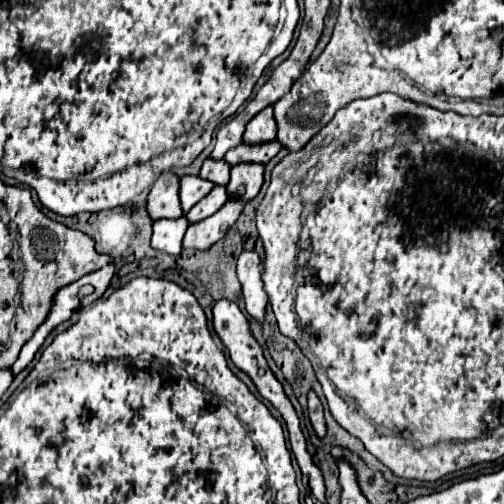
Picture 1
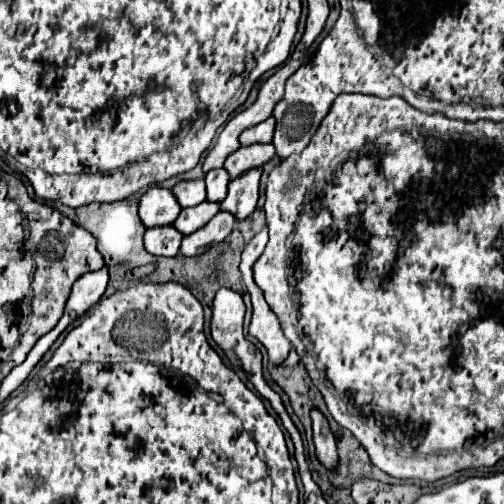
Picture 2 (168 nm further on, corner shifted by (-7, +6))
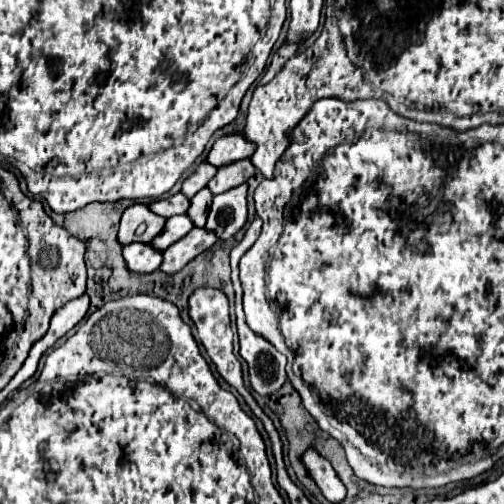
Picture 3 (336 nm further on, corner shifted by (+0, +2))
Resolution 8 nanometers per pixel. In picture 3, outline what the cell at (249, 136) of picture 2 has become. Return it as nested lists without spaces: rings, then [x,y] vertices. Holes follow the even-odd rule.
[[[225,135],[217,139],[207,155],[207,161],[213,167],[223,167],[241,159],[249,159],[253,155],[253,145],[245,141],[245,137],[239,135]]]

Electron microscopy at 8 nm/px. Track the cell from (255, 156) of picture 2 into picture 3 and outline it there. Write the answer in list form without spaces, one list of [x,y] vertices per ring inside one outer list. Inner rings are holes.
[[[243,159],[243,161],[237,161],[233,165],[225,165],[225,167],[219,167],[217,169],[217,175],[209,181],[209,191],[213,195],[219,195],[219,193],[225,193],[241,183],[245,183],[251,175],[253,175],[253,165],[249,159]]]

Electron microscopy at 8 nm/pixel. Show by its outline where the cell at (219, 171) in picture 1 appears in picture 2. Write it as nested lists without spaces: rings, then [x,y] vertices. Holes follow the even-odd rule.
[[[224,167],[212,169],[212,173],[206,173],[204,181],[206,181],[206,191],[208,191],[208,197],[206,197],[208,201],[222,201],[226,197],[230,177]]]

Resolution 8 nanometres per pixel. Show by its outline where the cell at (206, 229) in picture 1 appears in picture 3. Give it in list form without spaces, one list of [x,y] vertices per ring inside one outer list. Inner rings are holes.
[[[191,229],[183,239],[179,239],[177,243],[173,243],[169,249],[163,251],[163,263],[161,263],[159,269],[163,273],[167,273],[167,275],[175,275],[191,259],[195,259],[205,249],[209,249],[215,241],[217,241],[217,237],[213,233],[209,233],[209,231]]]

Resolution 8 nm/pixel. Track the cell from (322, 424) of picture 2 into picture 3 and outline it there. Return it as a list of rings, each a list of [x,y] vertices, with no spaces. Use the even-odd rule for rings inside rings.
[[[309,449],[303,455],[303,463],[305,463],[309,475],[315,479],[317,487],[321,489],[321,493],[327,501],[341,503],[347,497],[347,489],[341,483],[341,479],[337,477],[337,473],[333,471],[331,463],[325,461],[323,457],[319,457],[319,453],[315,453],[315,449]]]

